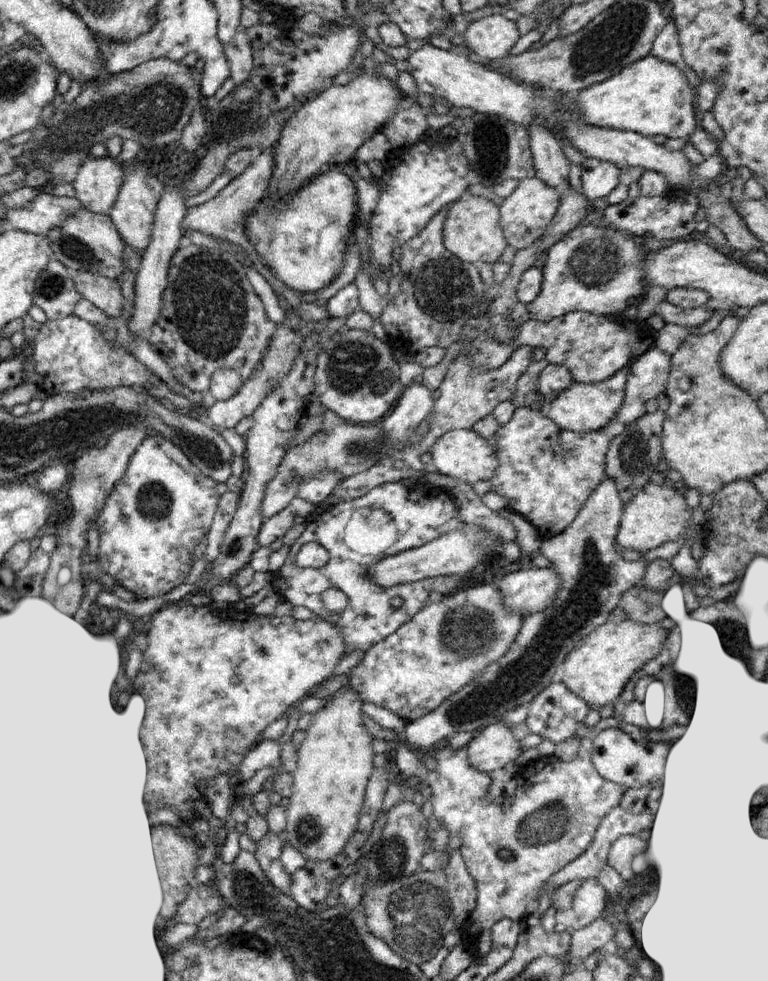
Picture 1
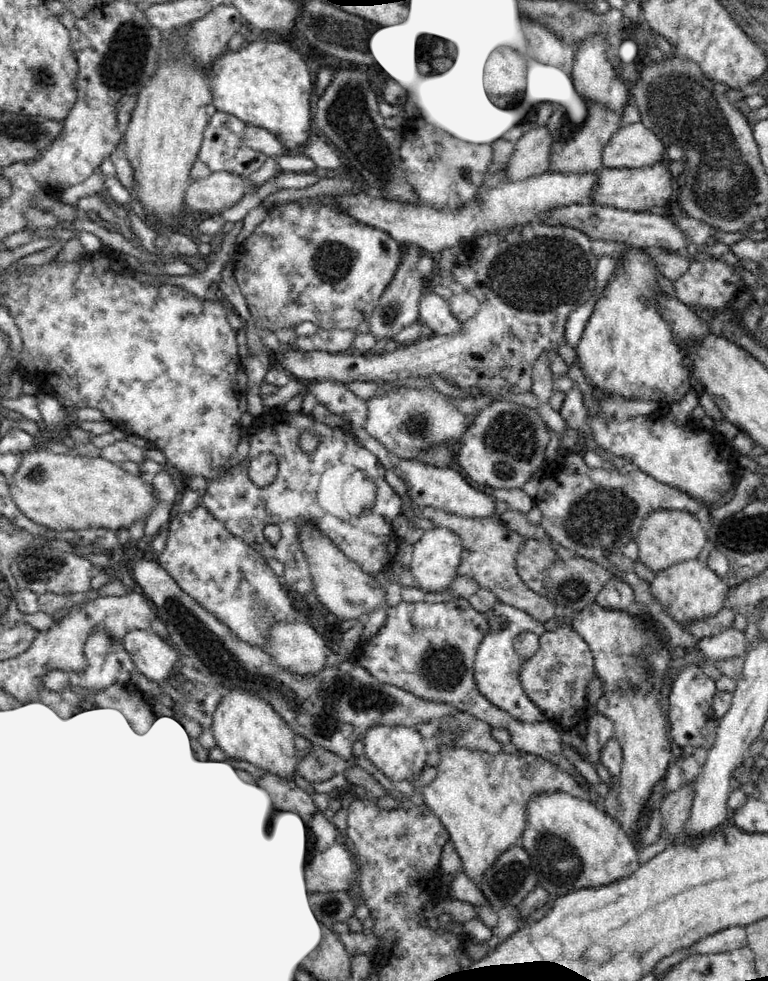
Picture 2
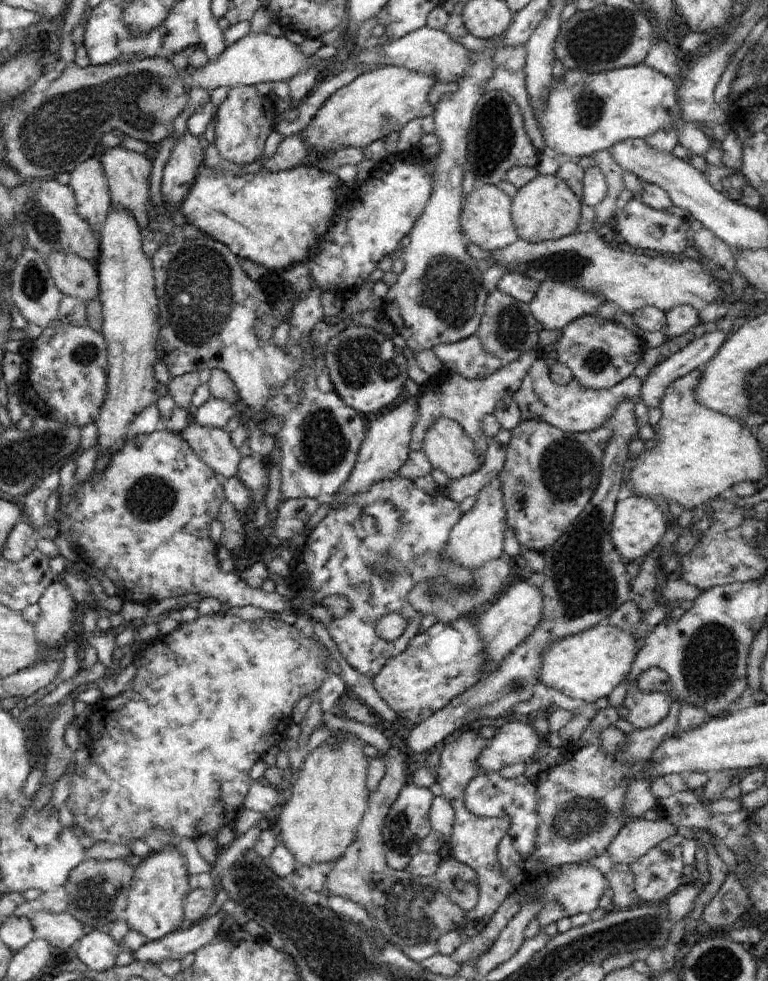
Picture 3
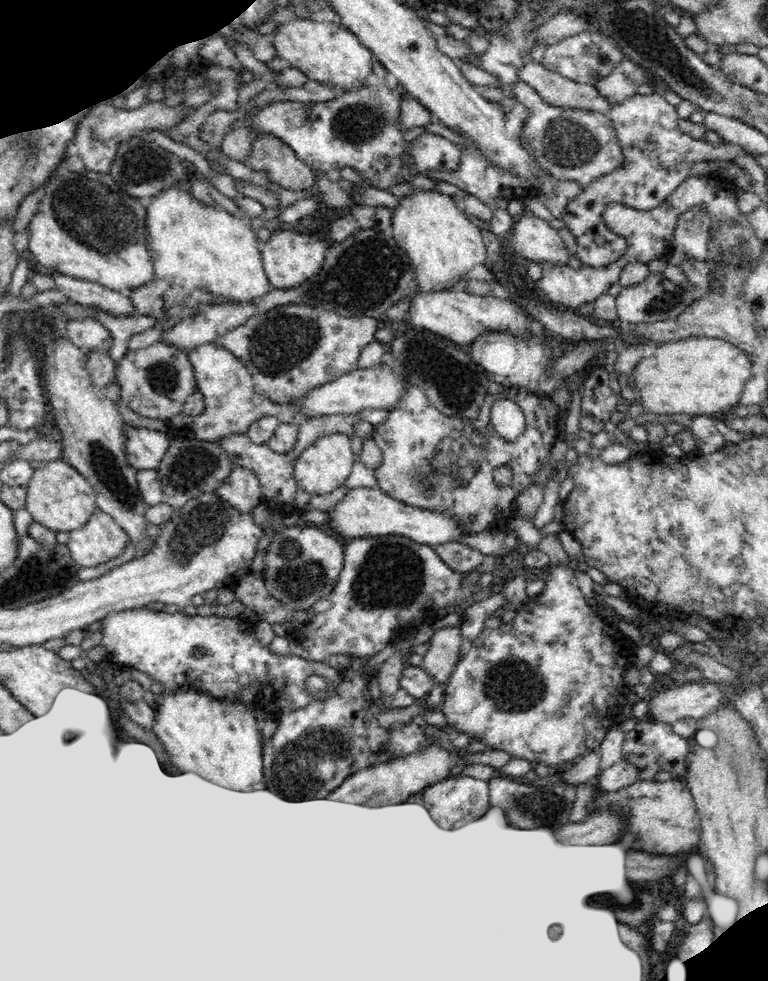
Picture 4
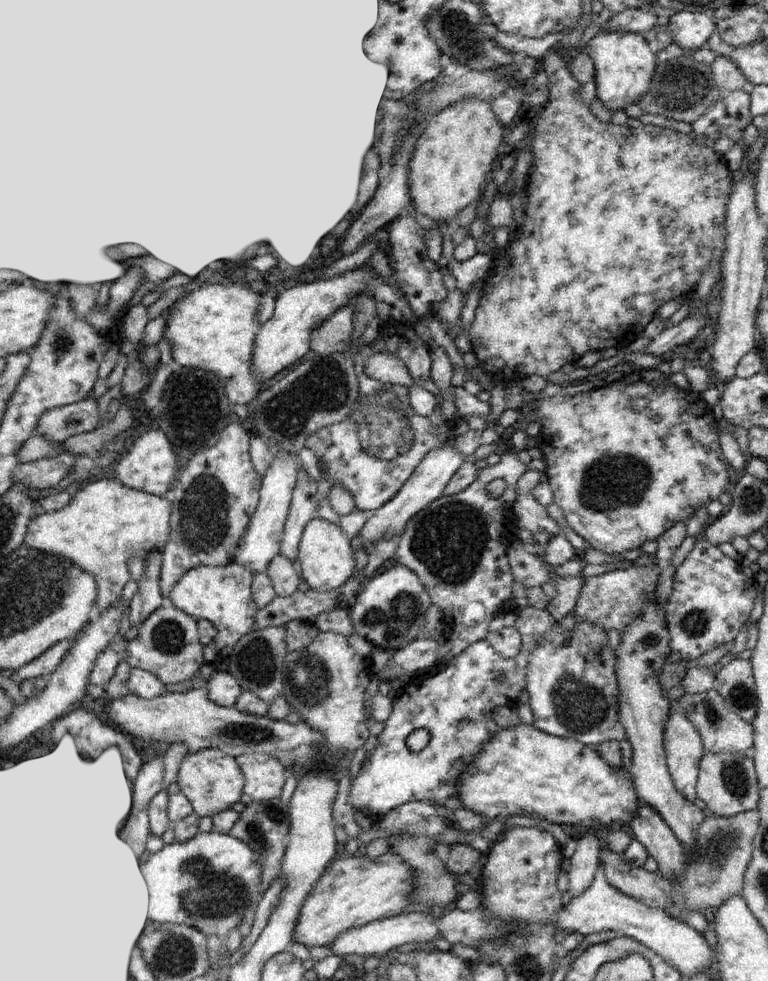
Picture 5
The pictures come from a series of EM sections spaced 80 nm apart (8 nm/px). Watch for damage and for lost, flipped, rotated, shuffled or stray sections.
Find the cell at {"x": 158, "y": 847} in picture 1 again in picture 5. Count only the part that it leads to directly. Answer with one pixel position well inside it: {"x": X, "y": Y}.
{"x": 623, "y": 60}

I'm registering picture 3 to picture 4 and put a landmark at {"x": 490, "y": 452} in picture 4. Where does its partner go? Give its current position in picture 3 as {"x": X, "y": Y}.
{"x": 370, "y": 592}

